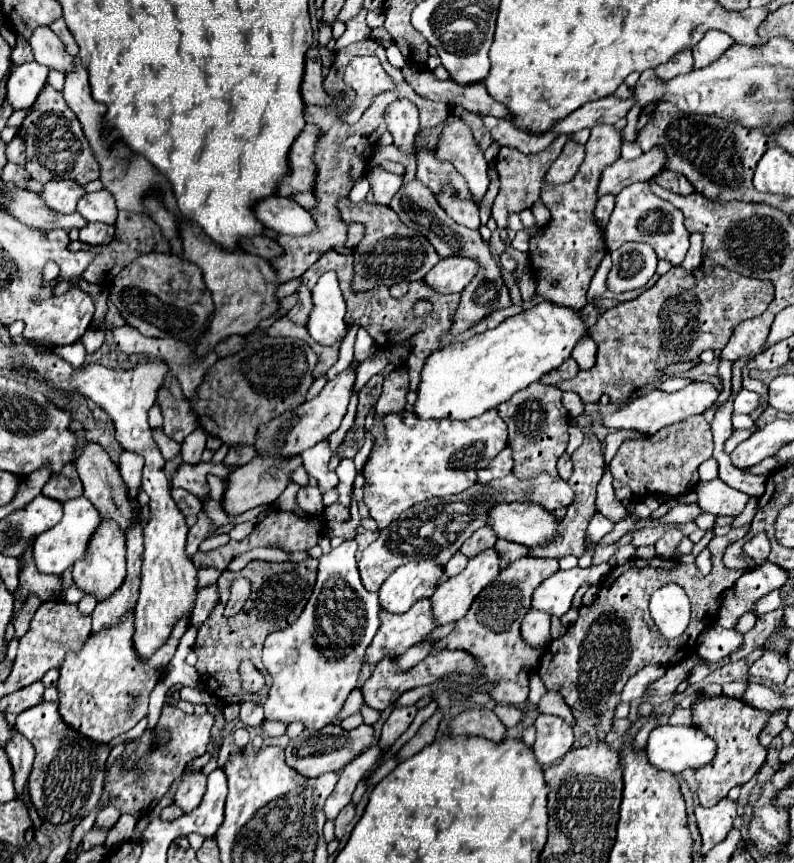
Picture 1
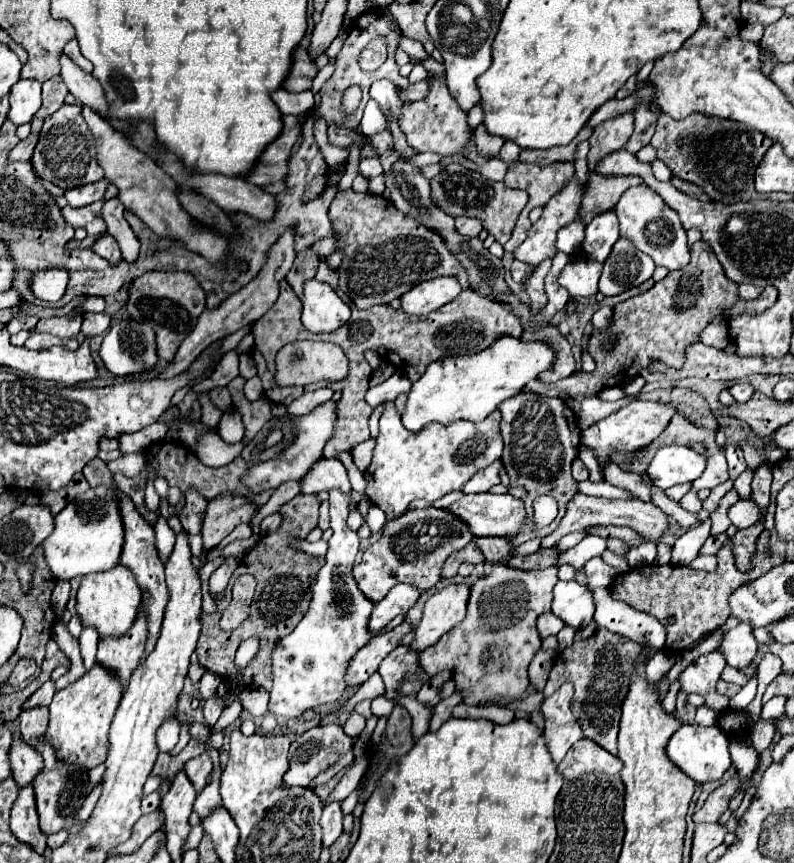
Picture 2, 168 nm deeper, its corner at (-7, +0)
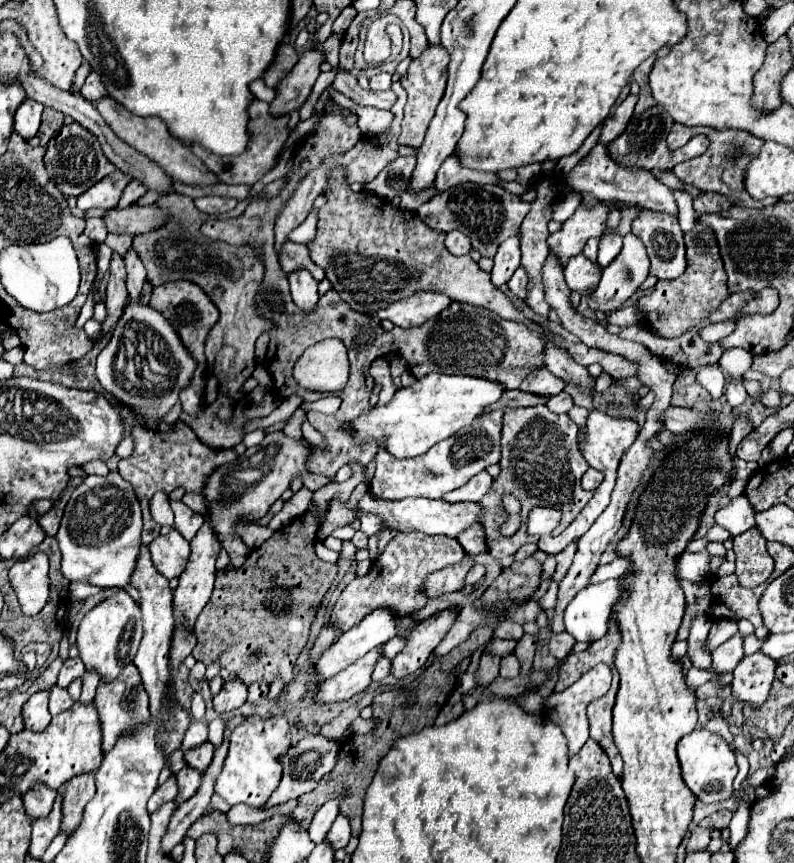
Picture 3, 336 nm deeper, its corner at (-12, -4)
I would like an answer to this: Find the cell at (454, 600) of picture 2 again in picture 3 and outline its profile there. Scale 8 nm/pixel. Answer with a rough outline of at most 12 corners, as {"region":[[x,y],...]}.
{"region":[[444,610],[414,626],[390,674],[424,666],[456,614]]}

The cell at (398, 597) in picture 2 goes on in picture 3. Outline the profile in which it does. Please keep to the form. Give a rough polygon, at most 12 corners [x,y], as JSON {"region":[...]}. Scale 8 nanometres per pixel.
{"region":[[374,610],[318,660],[322,680],[394,638],[396,616]]}

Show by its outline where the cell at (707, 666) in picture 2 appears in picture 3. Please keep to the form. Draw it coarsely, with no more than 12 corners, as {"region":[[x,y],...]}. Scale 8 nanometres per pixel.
{"region":[[738,632],[712,652],[716,672],[732,672],[744,658]]}

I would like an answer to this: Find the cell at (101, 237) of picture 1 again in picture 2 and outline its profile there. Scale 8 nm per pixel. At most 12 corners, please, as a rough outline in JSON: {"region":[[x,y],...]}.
{"region":[[107,232],[91,248],[105,260],[121,260],[119,244]]}

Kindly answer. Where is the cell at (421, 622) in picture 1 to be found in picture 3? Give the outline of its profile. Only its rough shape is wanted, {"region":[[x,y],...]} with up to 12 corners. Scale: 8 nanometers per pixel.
{"region":[[380,648],[320,684],[318,706],[350,700],[364,692]]}

